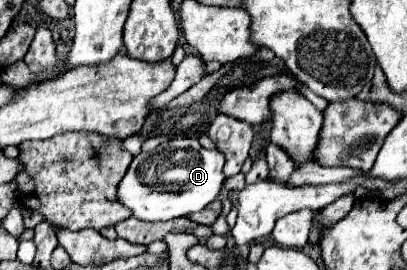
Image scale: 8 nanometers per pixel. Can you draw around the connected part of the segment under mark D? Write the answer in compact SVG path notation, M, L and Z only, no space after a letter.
M191 137L173 139L169 143L159 145L157 151L139 153L133 159L127 175L123 177L123 181L117 189L119 203L129 207L133 211L133 215L143 221L169 221L169 219L177 219L177 217L187 217L189 213L205 209L213 201L221 201L221 187L227 179L223 175L223 163L225 163L225 157L221 151L203 149L197 139L191 139Z

